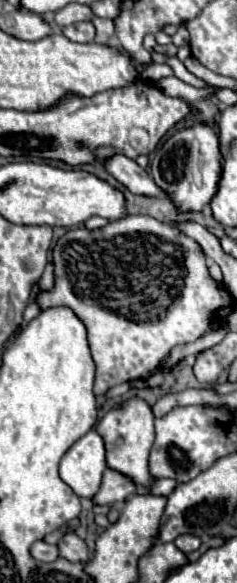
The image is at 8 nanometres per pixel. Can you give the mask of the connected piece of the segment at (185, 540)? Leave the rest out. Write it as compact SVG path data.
M180 535L180 537L174 541L174 545L176 545L182 553L192 553L192 551L196 551L196 549L200 547L200 539L194 537L194 535Z

